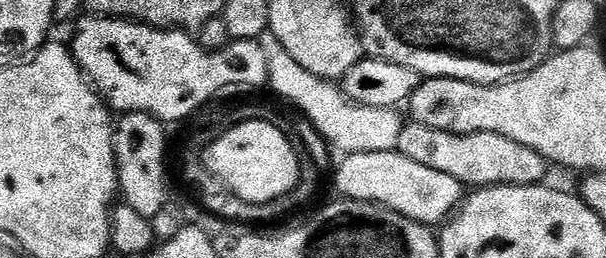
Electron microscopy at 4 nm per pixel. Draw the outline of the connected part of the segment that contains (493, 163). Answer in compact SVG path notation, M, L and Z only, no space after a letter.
M415 121L402 129L396 150L402 157L410 157L410 161L418 161L418 165L426 165L429 169L438 169L438 173L454 177L454 181L463 183L468 189L535 187L545 182L544 174L550 170L547 159L534 153L534 149L526 149L526 145L518 145L518 141L510 141L510 137L502 137L502 133L455 135L430 129Z

